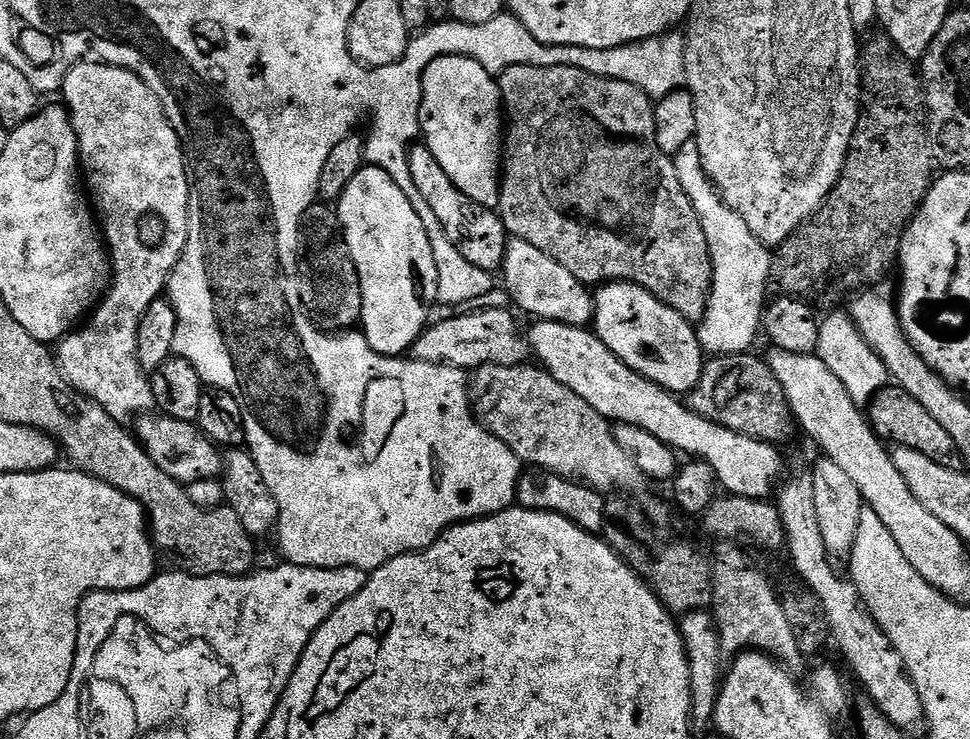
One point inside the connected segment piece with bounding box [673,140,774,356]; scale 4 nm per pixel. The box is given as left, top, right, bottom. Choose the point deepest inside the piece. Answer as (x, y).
(741, 264)

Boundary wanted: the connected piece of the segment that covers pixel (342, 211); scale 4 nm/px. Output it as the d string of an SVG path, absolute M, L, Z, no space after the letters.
M365 166L358 174L354 174L350 186L346 186L339 198L338 215L340 230L346 238L346 246L350 246L350 254L354 258L354 266L360 279L360 324L366 342L379 356L403 357L428 327L428 311L431 310L432 303L438 300L440 267L434 262L426 226L422 226L422 218L418 218L410 198L402 194L398 182L394 182L394 178L386 174L386 170L375 166Z

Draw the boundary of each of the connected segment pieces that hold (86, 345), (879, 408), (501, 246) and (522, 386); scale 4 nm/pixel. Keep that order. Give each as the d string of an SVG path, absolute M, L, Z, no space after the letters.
M99 62L78 63L64 76L63 96L62 104L68 110L78 142L82 180L86 188L88 184L87 191L93 192L90 204L100 219L98 227L108 250L112 274L108 291L97 303L87 323L59 341L54 352L56 367L70 387L98 402L106 414L128 422L128 419L139 418L156 408L149 373L144 372L138 362L138 330L146 310L150 310L150 302L161 299L167 289L168 279L172 277L188 241L188 175L184 147L162 110L162 102L158 102L150 86L130 70Z
M898 386L883 388L867 405L866 417L882 441L921 451L940 466L953 467L954 447L950 433L934 419L934 414L930 414L926 406L922 406L922 402L918 402L918 398L906 394L906 390Z
M427 146L413 147L408 157L410 158L410 174L414 177L414 186L418 186L422 198L426 198L427 204L433 208L450 242L458 246L458 254L462 254L466 262L474 262L474 266L482 270L493 274L499 273L504 267L506 247L506 233L504 224L500 221L499 211L466 198L466 194L462 194L462 190L458 190L458 186L454 186L454 182L446 178L446 170L438 166L438 158L430 154Z
M487 364L475 369L470 399L476 419L488 432L506 442L525 465L589 484L605 494L632 494L628 492L645 483L630 454L614 438L613 425L586 398L578 398L570 386L562 386L558 378L533 364Z

